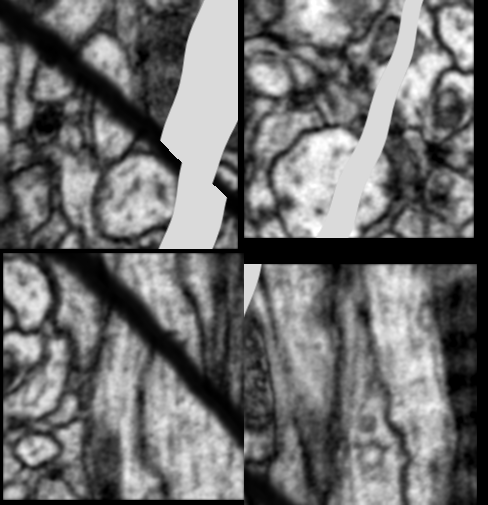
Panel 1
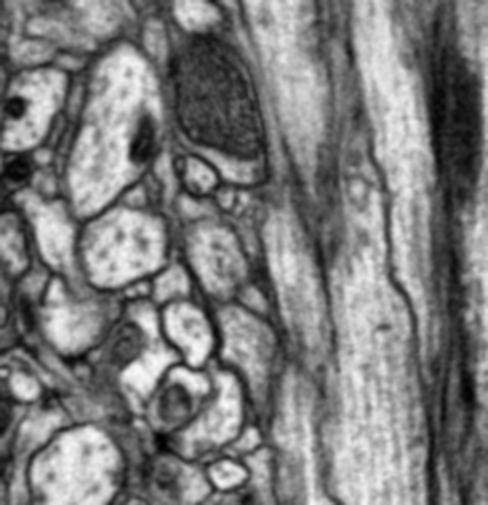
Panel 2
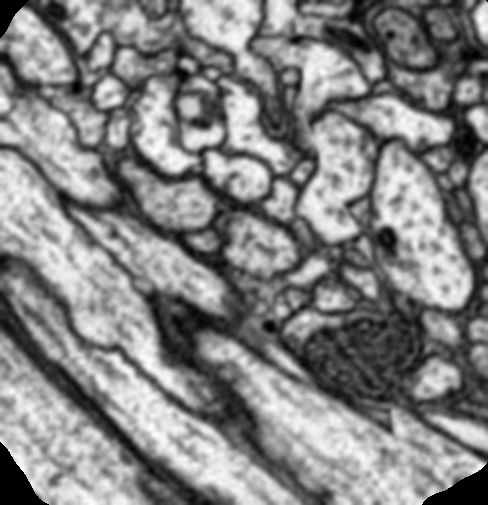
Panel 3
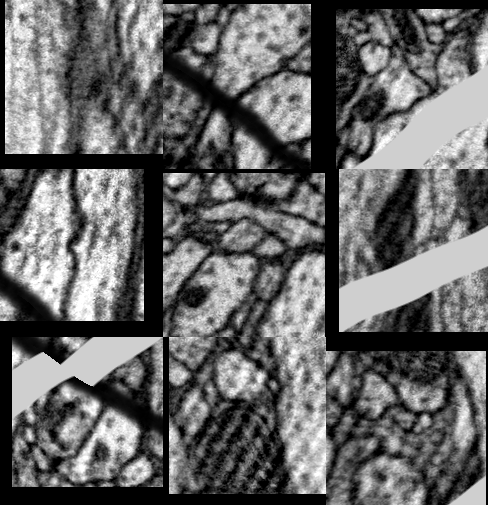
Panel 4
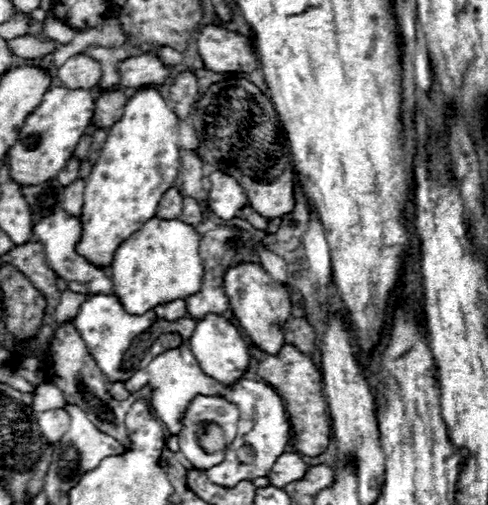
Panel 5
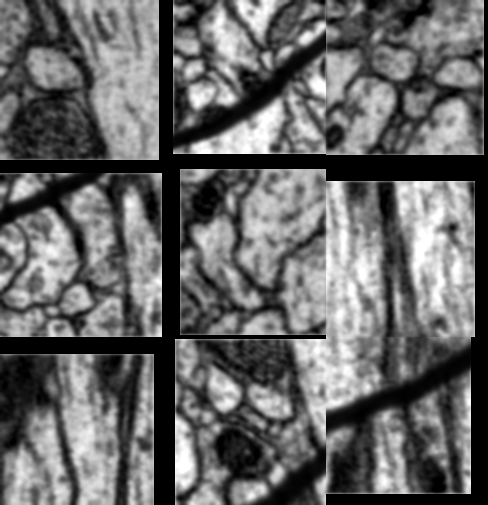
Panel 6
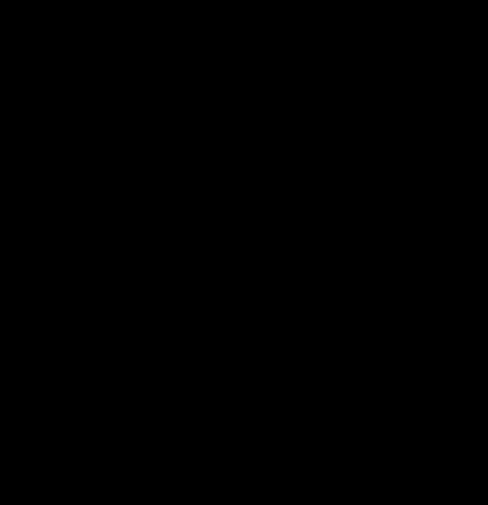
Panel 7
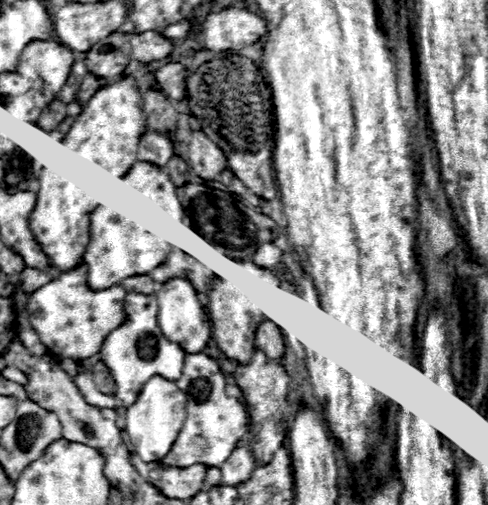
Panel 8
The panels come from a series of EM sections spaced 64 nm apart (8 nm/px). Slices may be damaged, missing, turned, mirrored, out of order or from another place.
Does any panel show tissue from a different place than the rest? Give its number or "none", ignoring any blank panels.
none

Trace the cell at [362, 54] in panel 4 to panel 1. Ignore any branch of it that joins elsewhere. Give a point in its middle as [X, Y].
[268, 72]

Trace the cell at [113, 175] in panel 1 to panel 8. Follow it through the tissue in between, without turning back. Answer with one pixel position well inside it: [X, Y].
[129, 238]

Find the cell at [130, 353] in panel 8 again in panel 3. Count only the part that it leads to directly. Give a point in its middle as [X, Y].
[241, 109]

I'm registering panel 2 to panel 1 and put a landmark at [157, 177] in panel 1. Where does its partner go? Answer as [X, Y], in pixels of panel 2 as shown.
[141, 233]

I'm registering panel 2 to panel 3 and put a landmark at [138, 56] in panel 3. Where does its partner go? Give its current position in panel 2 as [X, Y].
[181, 484]

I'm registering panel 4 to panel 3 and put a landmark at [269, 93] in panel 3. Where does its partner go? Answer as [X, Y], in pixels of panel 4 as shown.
[461, 41]

